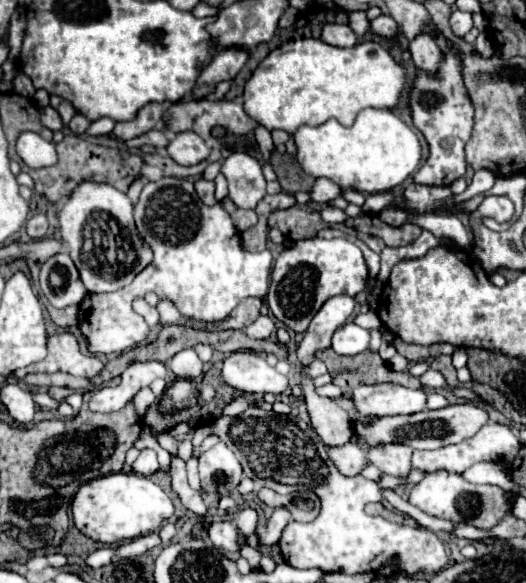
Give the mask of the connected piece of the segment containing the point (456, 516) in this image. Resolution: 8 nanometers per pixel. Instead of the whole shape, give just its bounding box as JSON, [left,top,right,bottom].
[410,470,508,528]

